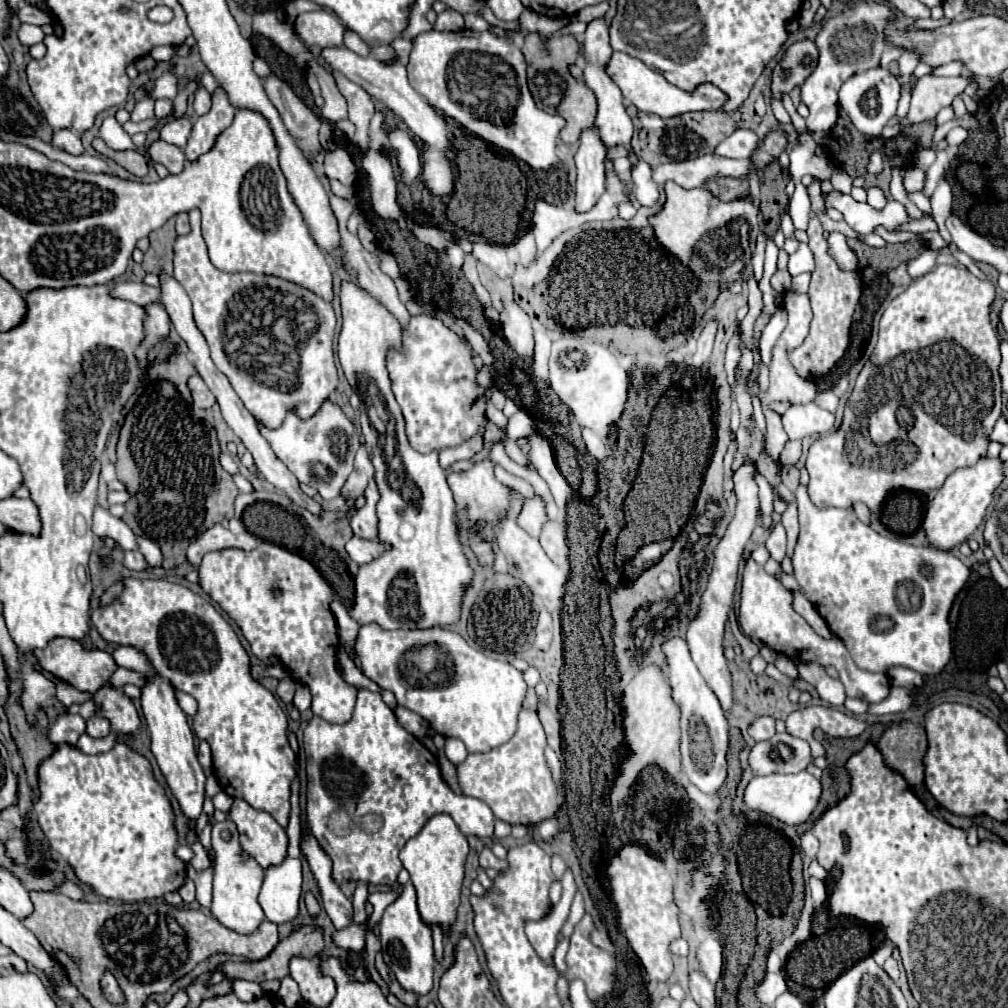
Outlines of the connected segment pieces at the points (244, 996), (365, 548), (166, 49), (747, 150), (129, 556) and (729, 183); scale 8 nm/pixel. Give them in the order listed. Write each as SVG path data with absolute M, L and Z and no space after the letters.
M231 978L229 982L231 982L233 992L237 994L237 998L239 998L239 1000L249 1002L249 1000L257 1000L257 998L261 998L261 996L263 996L261 986L259 986L259 984L255 984L255 982L249 982L249 980L243 980L243 978Z
M353 536L347 542L345 550L349 552L351 560L357 562L359 566L361 564L369 564L375 558L379 558L381 554L385 554L385 546L381 546L381 542L377 542L377 540L365 540L365 538L357 538L357 536Z
M157 46L157 48L153 48L151 50L151 56L155 58L155 60L163 60L163 62L171 62L173 60L173 56L175 56L175 50L171 48L171 46Z
M735 130L731 136L727 136L713 154L721 158L749 158L749 154L755 150L759 138L751 130Z
M125 552L123 564L125 564L129 570L149 570L149 568L151 568L151 566L145 562L145 556L143 556L141 552Z
M717 178L717 182L709 182L709 186L703 188L709 188L711 194L721 198L723 202L733 202L731 198L739 198L745 192L751 194L749 178Z

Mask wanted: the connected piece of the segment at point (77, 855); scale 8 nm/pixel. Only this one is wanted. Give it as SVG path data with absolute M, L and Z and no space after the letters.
M115 744L109 752L97 756L87 756L73 746L57 746L38 768L38 788L41 798L33 810L41 830L51 848L69 862L75 876L97 896L117 898L121 902L143 902L163 898L185 884L187 866L175 856L179 834L171 802L165 788L155 780L151 762L127 744Z

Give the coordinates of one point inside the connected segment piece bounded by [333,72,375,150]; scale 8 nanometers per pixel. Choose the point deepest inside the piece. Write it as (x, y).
(361, 109)

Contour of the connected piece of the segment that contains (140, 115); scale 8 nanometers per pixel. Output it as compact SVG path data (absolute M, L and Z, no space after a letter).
M145 98L141 102L135 102L135 110L131 112L131 120L133 122L141 122L141 120L149 120L153 118L153 100L151 98Z

